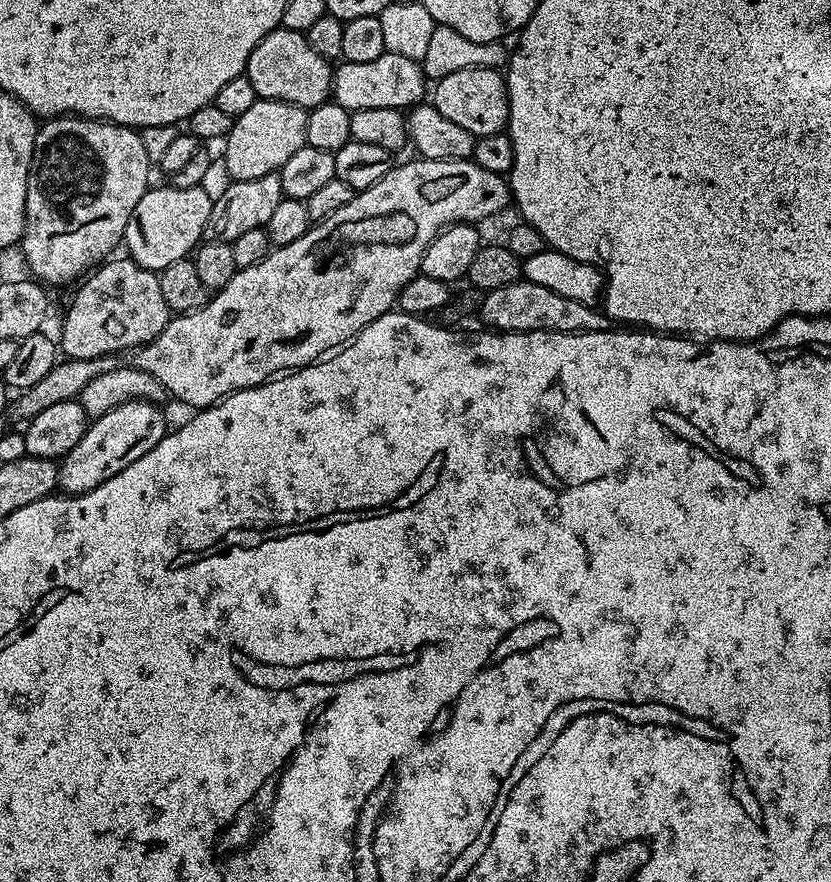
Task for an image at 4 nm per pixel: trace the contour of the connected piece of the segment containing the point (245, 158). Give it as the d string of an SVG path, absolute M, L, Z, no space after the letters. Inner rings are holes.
M257 98L254 106L246 110L246 114L235 117L232 128L228 131L226 139L223 141L222 159L226 162L226 170L230 170L233 180L261 180L266 174L271 172L279 173L280 168L290 162L298 150L306 147L306 118L308 112L299 108L297 104L287 104L281 100L261 100Z

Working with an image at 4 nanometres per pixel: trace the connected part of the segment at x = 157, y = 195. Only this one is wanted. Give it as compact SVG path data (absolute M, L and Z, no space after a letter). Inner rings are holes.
M149 187L126 222L123 247L128 247L127 255L135 264L159 274L170 262L185 259L205 239L211 213L212 199L199 187Z

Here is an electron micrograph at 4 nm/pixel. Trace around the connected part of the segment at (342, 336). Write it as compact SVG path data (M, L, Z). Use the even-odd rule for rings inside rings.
M413 159L409 164L397 163L386 175L378 178L378 182L374 182L374 186L357 191L355 198L346 206L342 206L342 210L330 214L330 218L313 223L308 232L302 234L302 238L298 238L298 242L290 242L281 248L273 247L265 260L258 262L258 266L241 268L236 271L234 278L230 278L230 282L226 282L226 286L219 289L208 303L203 304L198 310L173 315L169 319L168 325L162 330L162 334L158 334L158 338L154 338L149 344L145 344L144 347L135 349L131 353L131 367L148 371L161 383L169 397L173 396L174 399L189 404L192 410L211 408L212 405L225 400L227 396L233 396L236 392L263 384L264 381L273 379L277 374L305 368L307 364L315 364L317 360L354 339L363 328L370 326L370 322L374 322L374 318L393 311L394 305L399 301L402 286L406 286L406 282L413 280L420 272L422 254L426 250L426 246L430 246L430 242L440 229L457 222L488 220L491 216L498 215L507 204L510 204L510 189L507 179L498 174L490 174L490 170L482 170L482 166L478 166L471 159Z

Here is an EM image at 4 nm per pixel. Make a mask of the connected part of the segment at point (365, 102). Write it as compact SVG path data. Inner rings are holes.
M383 52L374 62L344 62L332 74L331 99L349 112L375 108L411 109L425 99L426 77L423 67L402 54ZM341 66L341 68L339 68ZM424 96L424 97L423 97Z

